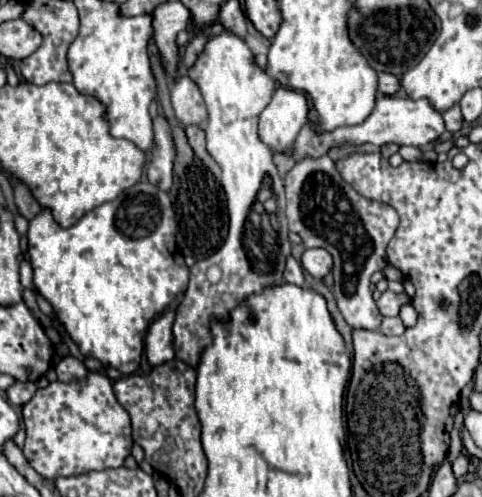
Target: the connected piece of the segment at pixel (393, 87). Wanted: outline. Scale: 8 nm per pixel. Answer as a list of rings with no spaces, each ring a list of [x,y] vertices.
[[[380,72],[378,74],[378,90],[386,96],[392,96],[400,90],[400,80],[392,74],[386,74],[386,72]]]

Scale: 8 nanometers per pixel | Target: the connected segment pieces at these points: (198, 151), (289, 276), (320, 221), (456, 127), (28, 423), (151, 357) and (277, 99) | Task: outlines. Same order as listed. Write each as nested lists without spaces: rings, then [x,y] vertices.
[[[186,126],[186,136],[188,136],[188,144],[192,146],[194,154],[204,162],[204,166],[214,174],[214,178],[220,178],[220,168],[218,164],[212,160],[212,156],[206,152],[206,136],[204,130],[198,126]]]
[[[290,256],[288,262],[286,262],[284,278],[286,278],[286,282],[292,282],[292,284],[296,284],[296,286],[304,286],[304,284],[306,284],[306,278],[304,278],[302,266],[300,266],[292,256]]]
[[[330,156],[302,158],[284,176],[286,216],[290,232],[302,236],[306,248],[326,248],[334,258],[334,298],[344,320],[352,328],[380,330],[380,312],[370,290],[370,276],[386,266],[386,246],[398,228],[392,206],[362,198],[338,174]]]
[[[459,104],[443,113],[446,130],[452,133],[460,131],[462,128],[463,118]]]
[[[90,372],[86,380],[78,382],[52,382],[46,388],[36,390],[34,398],[24,404],[24,426],[26,426],[26,444],[24,456],[30,466],[48,480],[58,476],[76,476],[90,470],[104,470],[104,468],[118,468],[124,464],[126,456],[132,448],[132,428],[126,410],[118,404],[112,384],[104,374]]]
[[[170,310],[164,316],[160,316],[158,320],[154,320],[150,330],[148,330],[144,352],[146,352],[146,358],[152,366],[164,364],[164,362],[174,358],[172,334],[170,334],[172,322],[174,322],[174,310]]]
[[[278,88],[270,104],[260,114],[258,134],[260,140],[280,154],[292,154],[294,140],[306,124],[308,104],[302,92],[290,88]]]

